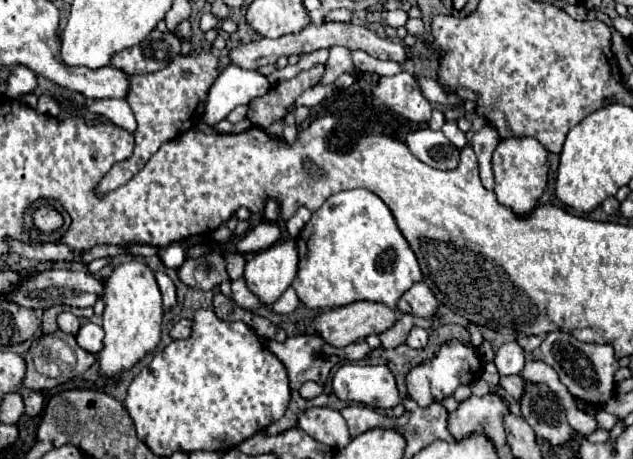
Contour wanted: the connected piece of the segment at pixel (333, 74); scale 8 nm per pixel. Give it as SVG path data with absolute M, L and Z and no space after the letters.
M332 46L332 48L330 48L328 62L326 62L326 72L324 72L324 76L322 76L320 82L322 82L322 84L330 84L330 82L334 82L340 74L350 72L350 70L354 70L350 50L344 48L344 46Z

